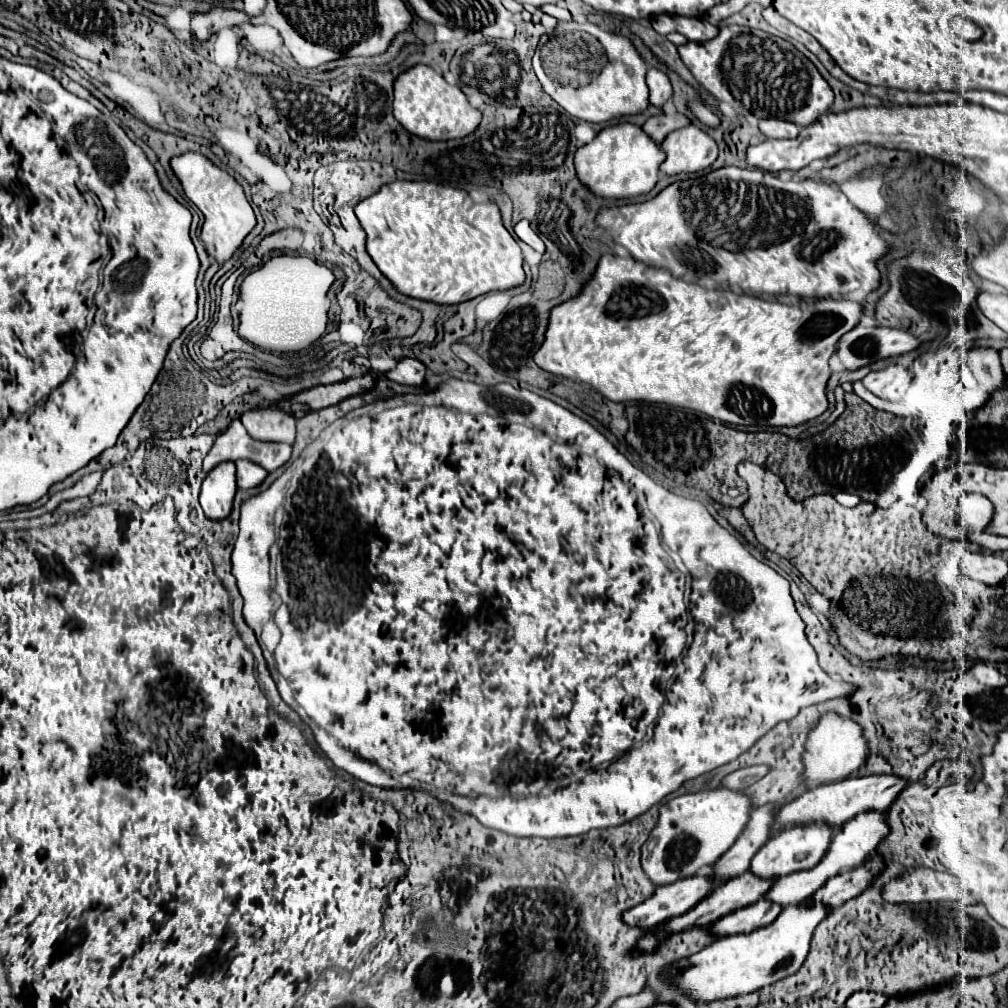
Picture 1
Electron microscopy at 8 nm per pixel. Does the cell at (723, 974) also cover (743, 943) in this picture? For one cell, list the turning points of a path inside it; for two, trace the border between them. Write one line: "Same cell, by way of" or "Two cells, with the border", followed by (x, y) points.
Same cell, by way of (738, 962)

